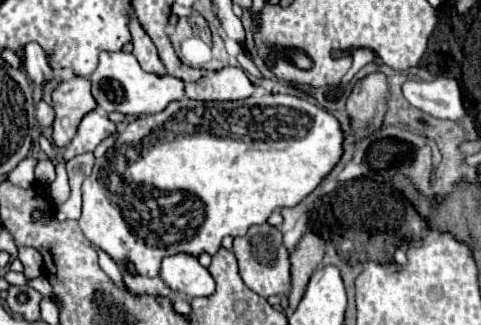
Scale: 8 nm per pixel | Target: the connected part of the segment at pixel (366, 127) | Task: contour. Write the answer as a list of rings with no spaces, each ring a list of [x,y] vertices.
[[[381,71],[369,73],[365,79],[357,81],[347,97],[347,111],[353,119],[353,129],[359,137],[369,135],[381,127],[383,115],[387,111],[387,75]]]

